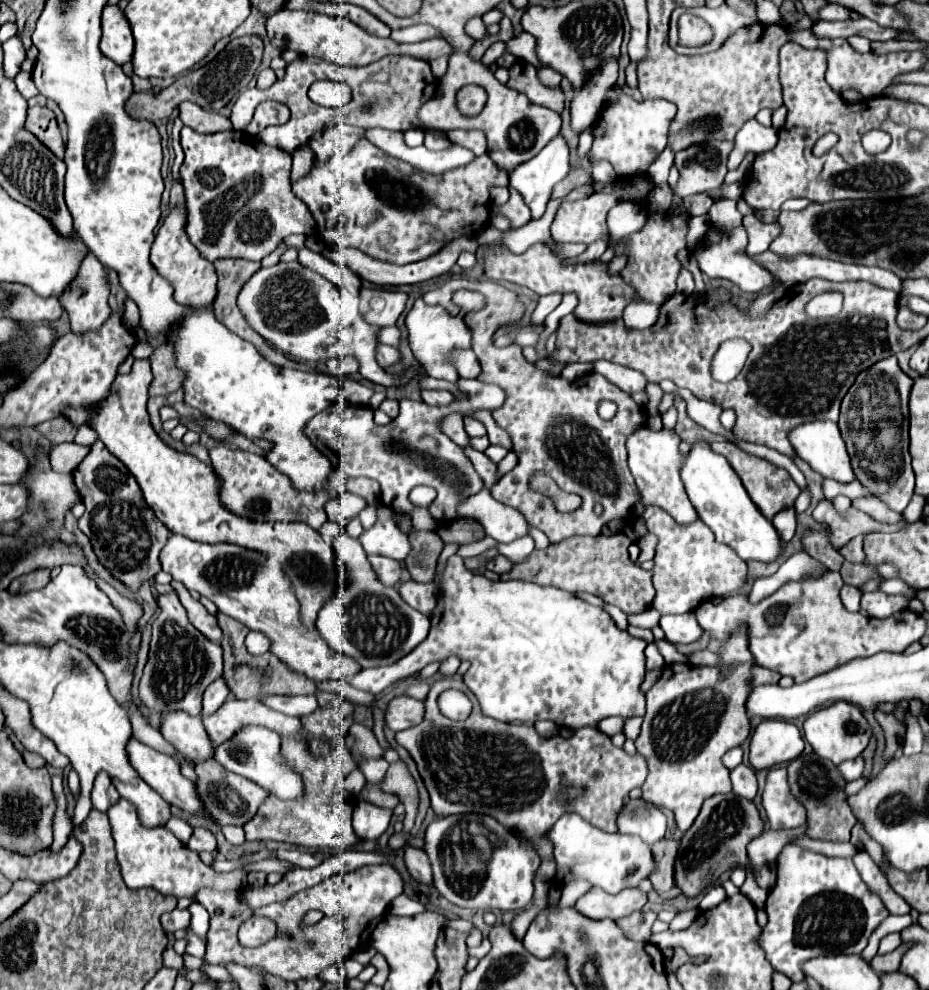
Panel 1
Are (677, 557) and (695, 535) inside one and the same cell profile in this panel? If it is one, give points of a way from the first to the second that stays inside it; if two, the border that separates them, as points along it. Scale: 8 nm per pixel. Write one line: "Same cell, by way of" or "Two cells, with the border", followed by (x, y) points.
Same cell, by way of (690, 530)

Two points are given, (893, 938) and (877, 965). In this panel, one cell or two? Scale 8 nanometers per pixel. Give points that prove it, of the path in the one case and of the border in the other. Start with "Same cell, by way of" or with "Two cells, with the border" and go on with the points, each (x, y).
Two cells, with the border (877, 954), (886, 954), (892, 952), (894, 951), (894, 949), (897, 949), (903, 942)

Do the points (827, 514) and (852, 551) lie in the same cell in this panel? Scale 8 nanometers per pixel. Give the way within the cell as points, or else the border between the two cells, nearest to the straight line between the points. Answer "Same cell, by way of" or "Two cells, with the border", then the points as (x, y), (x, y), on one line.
Two cells, with the border (838, 550), (844, 547), (844, 545), (846, 545), (848, 541), (851, 541), (858, 535), (865, 534)

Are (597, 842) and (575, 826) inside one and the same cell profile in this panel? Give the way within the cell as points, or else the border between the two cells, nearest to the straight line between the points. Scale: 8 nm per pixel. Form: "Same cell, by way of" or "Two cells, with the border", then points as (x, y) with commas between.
Same cell, by way of (584, 840)

